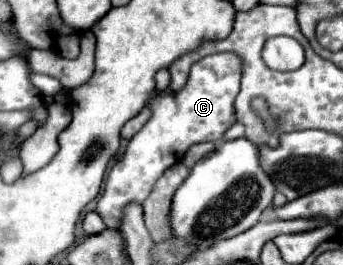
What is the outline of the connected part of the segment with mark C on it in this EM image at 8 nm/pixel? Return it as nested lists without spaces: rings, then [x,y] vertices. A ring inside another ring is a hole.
[[[215,53],[203,57],[201,61],[197,61],[189,73],[189,81],[183,87],[183,91],[179,93],[167,93],[167,95],[159,95],[155,93],[147,105],[151,105],[151,119],[145,123],[145,127],[129,141],[127,151],[123,155],[121,161],[117,161],[113,165],[113,169],[107,175],[107,183],[105,183],[105,193],[101,195],[99,203],[97,203],[97,213],[103,219],[103,223],[109,229],[121,229],[123,223],[123,209],[129,203],[143,203],[149,193],[153,191],[155,181],[175,163],[179,163],[183,159],[183,155],[187,153],[187,149],[195,143],[203,143],[203,141],[219,141],[223,137],[223,133],[235,123],[235,109],[233,109],[233,101],[240,91],[241,85],[241,57],[235,53]]]

